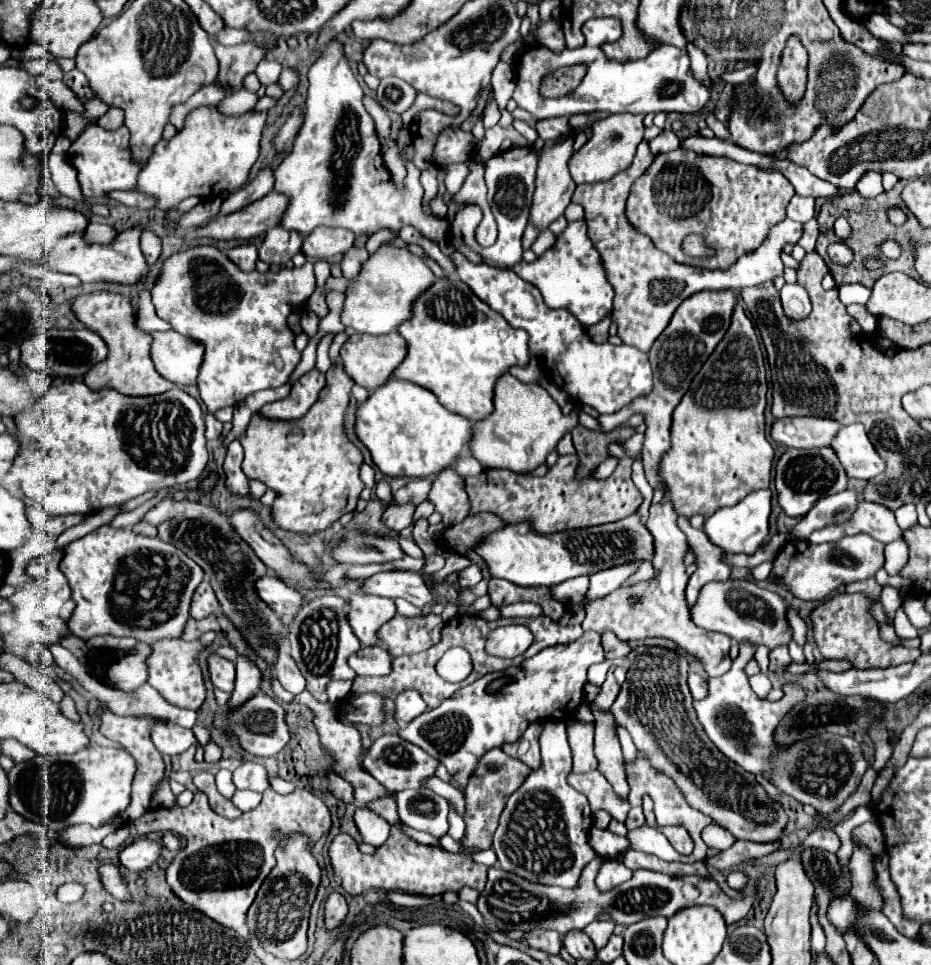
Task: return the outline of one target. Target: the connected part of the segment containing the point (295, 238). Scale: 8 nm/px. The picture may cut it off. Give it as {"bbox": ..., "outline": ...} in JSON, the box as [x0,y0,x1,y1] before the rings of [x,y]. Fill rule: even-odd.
{"bbox":[259,227,303,265],"outline":[[[273,227],[265,233],[263,243],[259,245],[259,259],[267,265],[287,265],[293,255],[301,251],[301,243],[303,239],[299,233]]]}

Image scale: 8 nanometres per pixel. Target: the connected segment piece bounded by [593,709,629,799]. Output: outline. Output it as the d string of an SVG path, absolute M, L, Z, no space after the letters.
M593 709L593 715L597 721L597 727L595 727L595 757L599 761L597 769L613 785L613 791L621 799L627 799L629 785L623 773L623 755L613 729L613 717L609 713L603 713L601 709Z

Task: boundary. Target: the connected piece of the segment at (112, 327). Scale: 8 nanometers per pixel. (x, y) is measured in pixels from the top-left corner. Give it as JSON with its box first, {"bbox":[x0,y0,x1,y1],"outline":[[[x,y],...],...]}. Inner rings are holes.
{"bbox":[73,293,173,397],"outline":[[[91,293],[91,295],[83,295],[83,297],[77,297],[73,301],[73,311],[77,315],[77,319],[81,323],[87,325],[87,329],[99,333],[103,337],[103,341],[107,343],[109,347],[109,357],[101,363],[101,365],[95,365],[85,377],[85,385],[91,387],[91,389],[115,389],[117,393],[123,393],[123,395],[129,395],[129,397],[149,397],[149,395],[157,395],[157,393],[165,393],[173,387],[171,381],[163,379],[153,363],[151,363],[151,357],[149,357],[149,343],[151,343],[151,337],[149,333],[143,333],[135,327],[135,311],[131,309],[131,301],[127,297],[121,297],[121,295],[111,295],[111,293]]]}

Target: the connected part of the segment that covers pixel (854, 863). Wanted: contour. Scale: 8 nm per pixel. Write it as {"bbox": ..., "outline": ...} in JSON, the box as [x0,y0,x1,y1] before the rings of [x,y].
{"bbox":[851,845,881,909],"outline":[[[855,845],[851,863],[851,883],[853,883],[853,897],[859,905],[863,907],[873,907],[873,909],[881,909],[881,897],[879,897],[879,887],[875,885],[875,873],[873,873],[873,861],[871,855],[865,847]]]}

